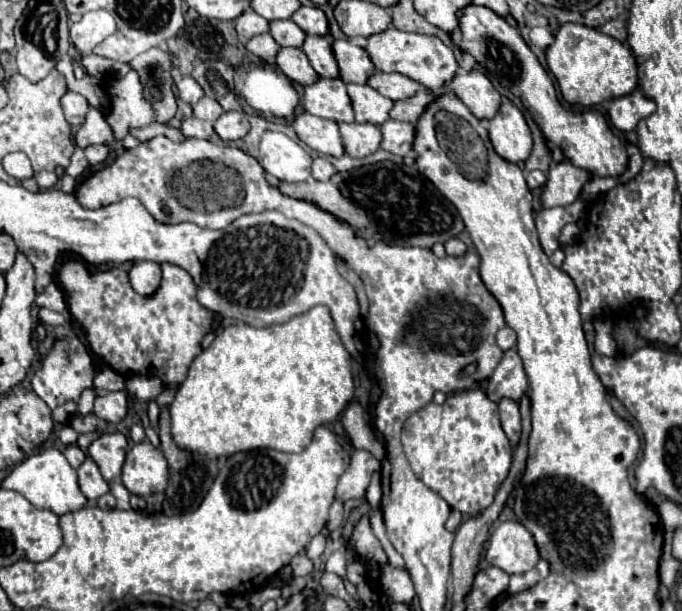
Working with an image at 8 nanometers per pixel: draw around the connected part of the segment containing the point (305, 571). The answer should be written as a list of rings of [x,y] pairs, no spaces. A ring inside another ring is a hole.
[[[296,555],[296,557],[292,559],[290,567],[292,567],[294,575],[300,575],[300,577],[306,577],[306,575],[312,575],[312,573],[314,573],[314,565],[312,565],[312,561],[310,561],[308,557]]]

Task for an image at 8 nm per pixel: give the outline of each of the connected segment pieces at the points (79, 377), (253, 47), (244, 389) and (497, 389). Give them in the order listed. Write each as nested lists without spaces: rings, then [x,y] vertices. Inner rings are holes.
[[[72,337],[68,341],[56,341],[54,343],[54,349],[46,355],[46,359],[42,361],[42,367],[34,373],[30,385],[32,385],[34,393],[50,409],[54,409],[66,401],[78,401],[80,393],[86,387],[94,387],[92,379],[94,379],[94,361],[92,361],[90,353],[86,351],[84,343],[78,337]]]
[[[262,33],[262,35],[256,35],[256,37],[248,39],[244,47],[246,47],[250,53],[254,53],[256,57],[260,57],[260,59],[264,59],[264,61],[268,61],[268,63],[274,61],[274,57],[276,57],[276,53],[278,53],[278,49],[280,49],[280,45],[272,39],[270,33]]]
[[[318,305],[292,317],[284,325],[264,329],[246,323],[226,327],[190,365],[186,381],[170,403],[172,437],[182,451],[206,455],[210,459],[230,457],[250,449],[276,449],[300,453],[312,441],[318,425],[338,419],[354,396],[354,377],[350,371],[350,355],[342,347],[330,313]]]
[[[510,349],[504,353],[500,365],[488,379],[486,393],[492,401],[498,403],[502,397],[510,397],[510,399],[518,401],[522,397],[522,393],[526,393],[526,389],[528,389],[528,379],[522,369],[520,357],[518,357],[516,349]]]

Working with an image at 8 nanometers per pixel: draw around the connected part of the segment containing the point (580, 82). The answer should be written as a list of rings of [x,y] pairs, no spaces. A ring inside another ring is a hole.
[[[578,23],[562,25],[556,33],[554,43],[546,49],[546,63],[556,77],[562,97],[570,105],[600,105],[602,101],[628,95],[638,87],[636,59],[632,51],[618,39],[604,35],[594,27]]]

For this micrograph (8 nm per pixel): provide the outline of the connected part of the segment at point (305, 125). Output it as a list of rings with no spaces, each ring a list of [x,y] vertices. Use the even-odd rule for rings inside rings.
[[[304,111],[292,121],[292,127],[300,137],[300,141],[304,141],[310,149],[324,155],[332,155],[332,157],[344,155],[340,131],[334,121],[328,121]]]

